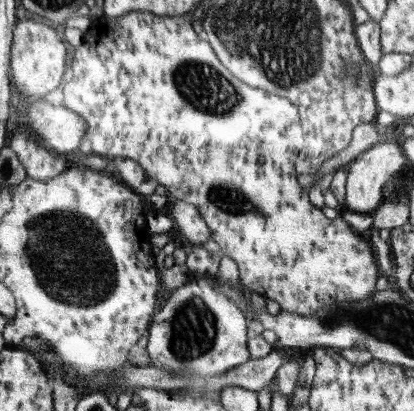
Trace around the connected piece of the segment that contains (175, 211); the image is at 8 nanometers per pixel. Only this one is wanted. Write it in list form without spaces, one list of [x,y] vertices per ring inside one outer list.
[[[178,200],[172,205],[169,217],[174,220],[177,230],[193,244],[203,245],[212,237],[209,227],[194,205]]]

